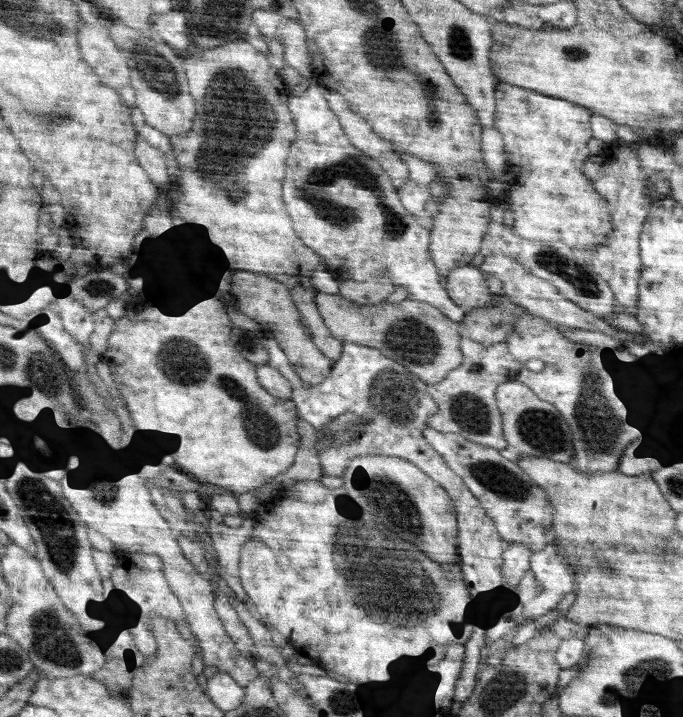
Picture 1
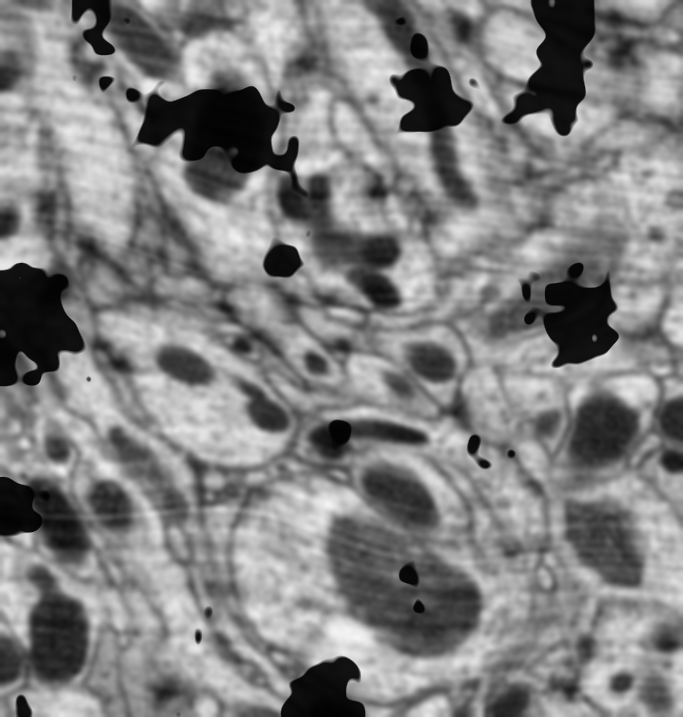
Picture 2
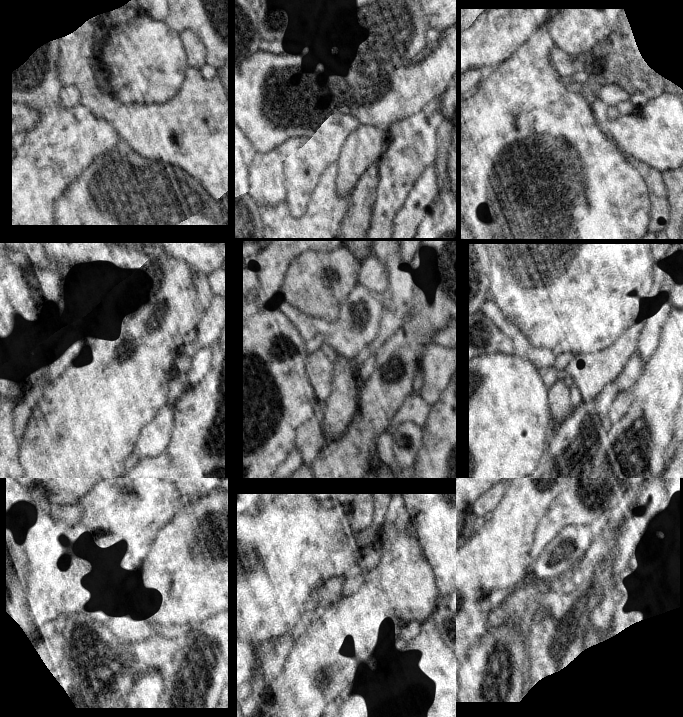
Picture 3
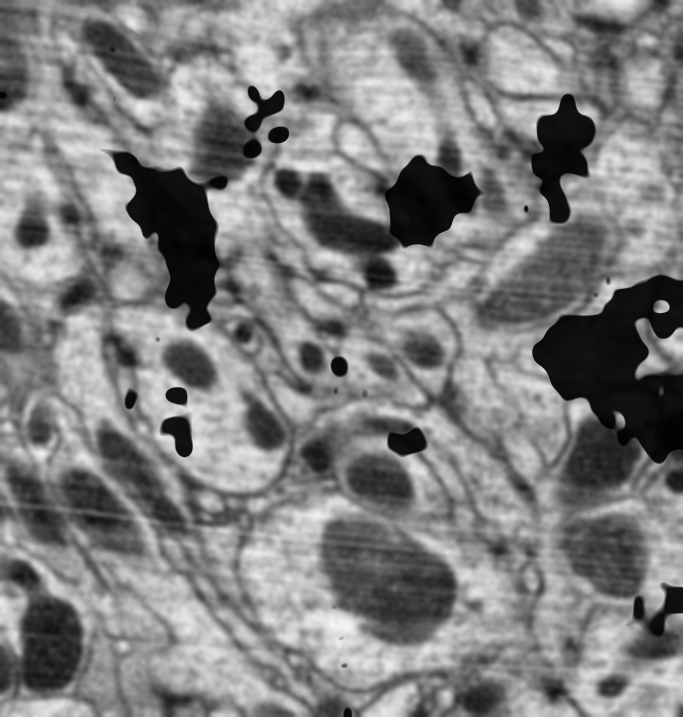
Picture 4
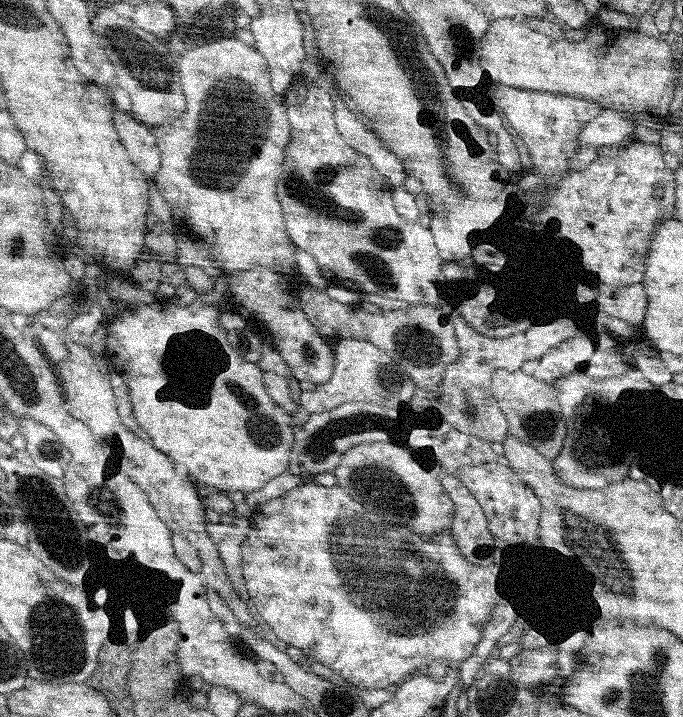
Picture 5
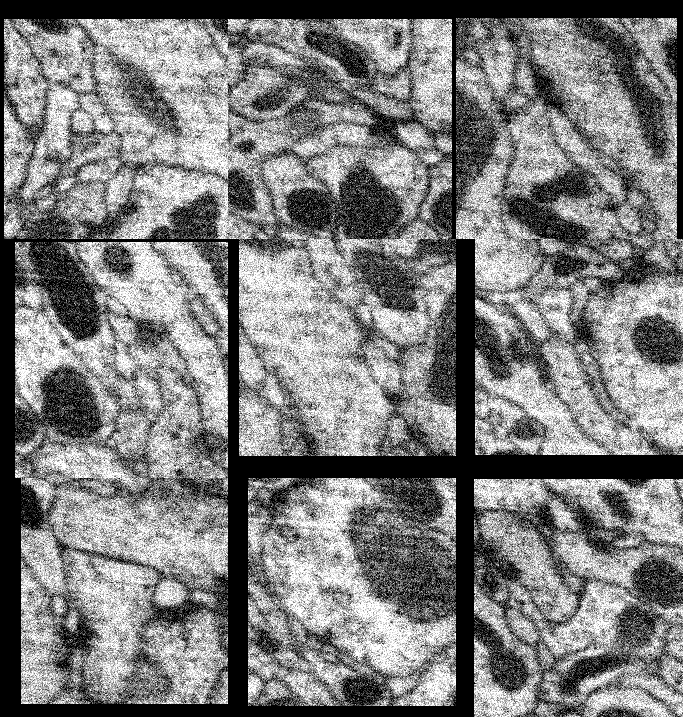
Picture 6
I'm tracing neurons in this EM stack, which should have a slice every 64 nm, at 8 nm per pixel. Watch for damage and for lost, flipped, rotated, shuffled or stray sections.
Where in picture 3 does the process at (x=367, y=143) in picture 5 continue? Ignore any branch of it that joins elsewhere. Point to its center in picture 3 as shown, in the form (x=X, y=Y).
(x=153, y=439)

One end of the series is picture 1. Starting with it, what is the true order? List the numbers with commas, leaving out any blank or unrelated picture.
1, 6, 5, 2, 4, 3

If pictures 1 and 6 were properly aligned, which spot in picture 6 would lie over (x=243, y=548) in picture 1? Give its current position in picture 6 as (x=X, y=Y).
(x=263, y=536)

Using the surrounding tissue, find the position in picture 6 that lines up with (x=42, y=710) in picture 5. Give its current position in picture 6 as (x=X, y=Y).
(x=56, y=474)

